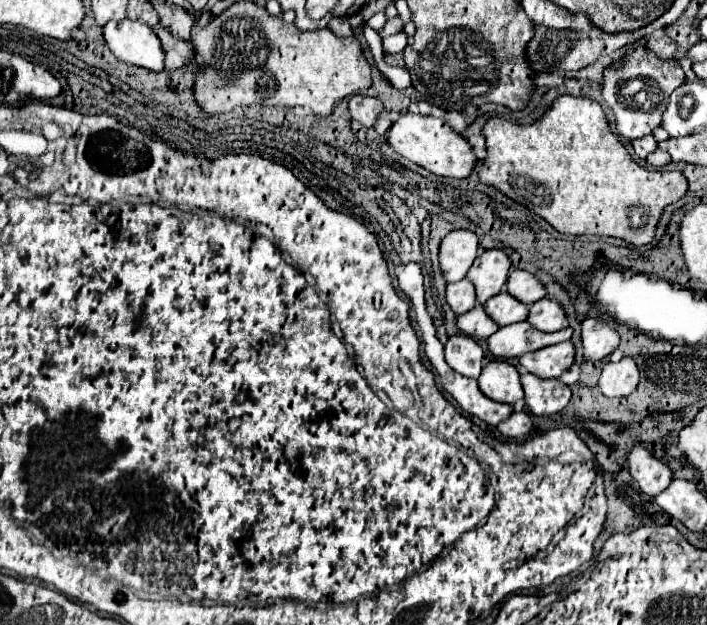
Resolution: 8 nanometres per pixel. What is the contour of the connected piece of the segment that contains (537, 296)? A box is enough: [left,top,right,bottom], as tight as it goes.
[505,270,545,304]

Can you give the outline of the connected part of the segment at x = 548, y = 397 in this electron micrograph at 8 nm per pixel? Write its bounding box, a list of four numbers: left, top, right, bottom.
[521,372,571,416]

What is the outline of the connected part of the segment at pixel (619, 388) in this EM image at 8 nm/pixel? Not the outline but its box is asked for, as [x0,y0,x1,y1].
[599,358,639,398]

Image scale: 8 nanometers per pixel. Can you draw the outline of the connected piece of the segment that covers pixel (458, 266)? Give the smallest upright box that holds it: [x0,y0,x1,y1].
[439,230,477,282]

